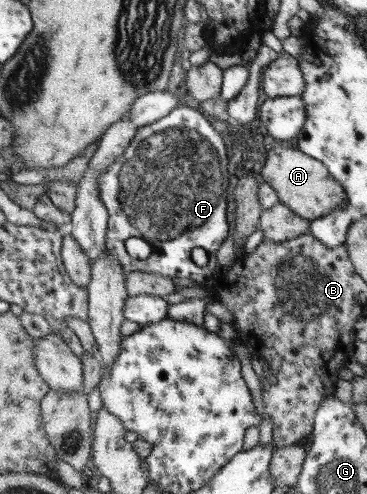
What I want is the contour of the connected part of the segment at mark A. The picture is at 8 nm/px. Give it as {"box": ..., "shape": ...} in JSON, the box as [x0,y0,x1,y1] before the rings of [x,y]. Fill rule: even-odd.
{"box":[260,142,348,222],"shape":[[[281,142],[271,150],[262,152],[260,158],[264,161],[260,170],[262,177],[276,189],[281,202],[301,217],[312,222],[331,213],[332,209],[343,208],[343,202],[348,205],[346,189],[327,165],[304,153],[292,143]]]}

